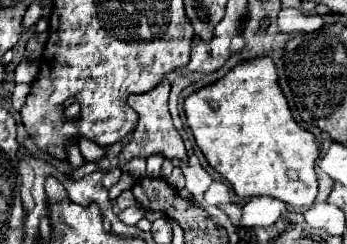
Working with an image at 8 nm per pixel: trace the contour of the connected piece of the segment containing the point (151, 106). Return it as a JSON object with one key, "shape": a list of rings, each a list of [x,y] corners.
{"shape":[[[164,79],[160,85],[156,85],[154,89],[150,89],[148,93],[144,95],[130,95],[128,97],[128,105],[138,113],[138,125],[132,133],[132,139],[128,145],[124,145],[120,157],[118,157],[118,167],[124,169],[124,165],[130,161],[130,159],[136,159],[136,157],[150,157],[154,153],[162,153],[166,159],[180,159],[180,161],[186,161],[186,147],[182,143],[182,137],[180,133],[176,131],[176,127],[172,125],[172,117],[170,117],[170,111],[168,111],[168,93],[170,93],[170,83],[168,79]]]}

